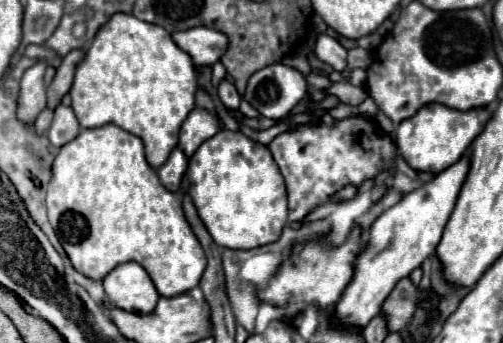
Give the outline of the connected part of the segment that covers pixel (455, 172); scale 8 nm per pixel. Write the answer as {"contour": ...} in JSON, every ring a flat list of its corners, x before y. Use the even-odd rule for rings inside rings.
{"contour":[[463,154,459,162,451,164,443,172,435,174,433,180,405,194,401,202,385,210,373,222,369,230,369,238,363,246,363,252,357,256,355,274,349,286,345,288,341,300,335,306,335,316,339,318,341,324,347,324,347,326,369,324,369,320,381,312,381,304,391,294,395,284,401,278,407,278,415,268,421,266,421,262,427,256,435,252,467,172,469,172,469,154]]}

